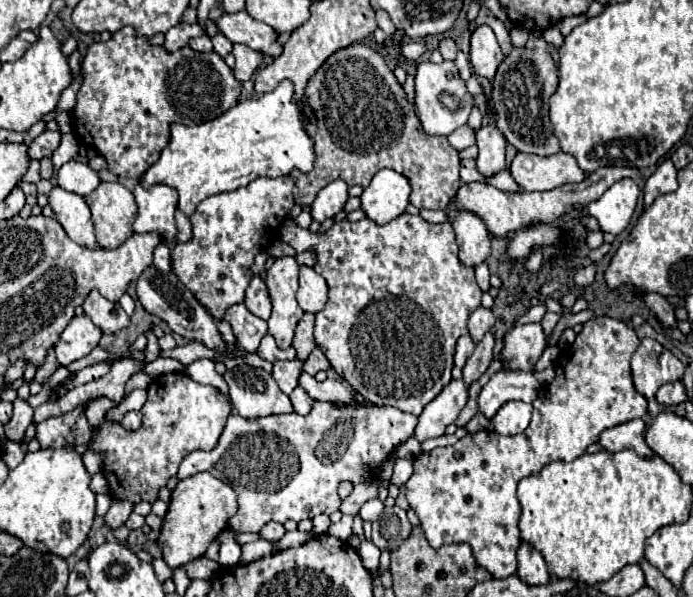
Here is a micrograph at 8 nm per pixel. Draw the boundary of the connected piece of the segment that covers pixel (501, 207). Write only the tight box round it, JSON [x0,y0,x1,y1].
[455,167,639,237]

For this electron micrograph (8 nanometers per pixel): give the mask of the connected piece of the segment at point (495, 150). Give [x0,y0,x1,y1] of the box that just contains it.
[477,123,505,175]

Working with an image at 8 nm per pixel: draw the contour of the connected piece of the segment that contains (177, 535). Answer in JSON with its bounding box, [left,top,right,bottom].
[157,471,239,569]

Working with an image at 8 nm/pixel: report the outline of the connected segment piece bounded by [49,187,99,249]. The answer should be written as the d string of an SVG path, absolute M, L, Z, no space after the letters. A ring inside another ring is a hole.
M53 187L53 191L49 193L49 205L55 211L55 219L63 225L65 233L73 241L89 249L99 247L91 227L91 213L83 197L63 191L61 187Z

